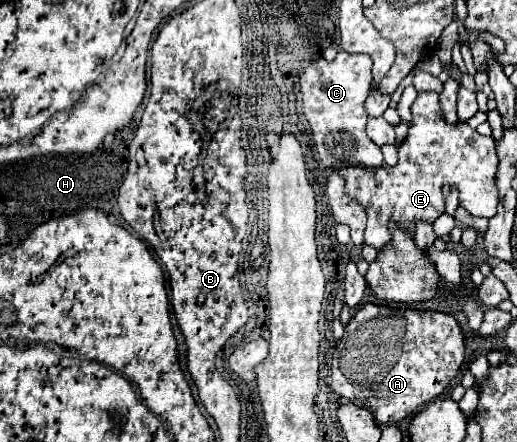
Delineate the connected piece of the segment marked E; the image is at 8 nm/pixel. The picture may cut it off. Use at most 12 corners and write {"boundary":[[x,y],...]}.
{"boundary":[[419,94],[399,162],[339,168],[367,212],[365,244],[389,222],[415,234],[459,206],[495,216],[495,140],[443,120]]}

